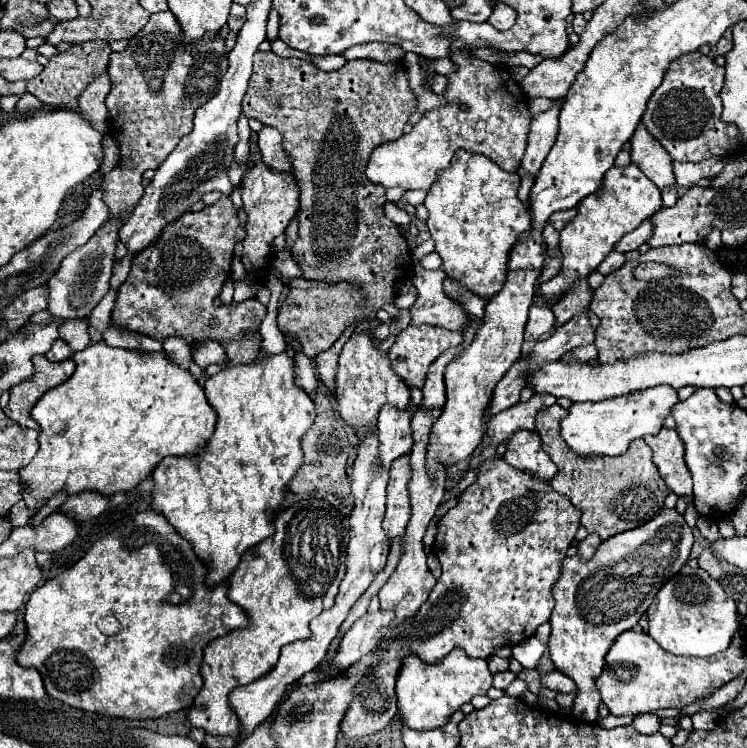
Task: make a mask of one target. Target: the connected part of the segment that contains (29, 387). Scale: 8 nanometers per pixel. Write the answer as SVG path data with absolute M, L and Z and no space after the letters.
M37 355L37 357L33 357L33 365L35 365L35 375L31 379L27 379L25 383L19 383L17 387L11 389L11 401L5 407L5 415L9 419L13 419L15 423L19 423L21 427L39 429L39 423L31 417L33 405L49 389L65 383L73 375L75 363L73 363L73 359L53 363L45 355Z

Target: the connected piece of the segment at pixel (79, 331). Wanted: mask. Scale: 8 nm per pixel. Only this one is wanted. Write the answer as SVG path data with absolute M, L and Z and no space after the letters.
M69 319L59 327L59 337L69 343L73 351L83 351L89 345L87 323L81 319Z

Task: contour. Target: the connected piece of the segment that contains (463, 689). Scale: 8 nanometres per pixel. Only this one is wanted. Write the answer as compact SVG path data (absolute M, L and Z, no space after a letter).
M453 649L439 663L429 665L421 663L417 655L405 657L397 677L397 699L401 719L411 729L437 729L447 723L449 715L455 713L463 703L469 703L475 695L487 695L491 689L491 671L487 667L487 659L471 659L463 649Z

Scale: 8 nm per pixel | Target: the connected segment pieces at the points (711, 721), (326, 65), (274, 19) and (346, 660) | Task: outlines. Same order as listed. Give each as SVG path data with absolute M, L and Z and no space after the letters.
M699 711L691 719L695 730L711 730L718 723L718 716L713 711Z
M309 55L309 59L323 71L335 71L337 67L343 67L345 65L345 59L341 55Z
M273 9L269 13L269 21L267 21L267 39L273 41L279 37L279 13Z
M377 611L375 615L365 615L347 631L343 641L339 643L339 651L333 657L333 669L345 671L353 663L357 663L363 655L373 651L373 643L377 643L377 631L389 623L393 615L389 611Z

